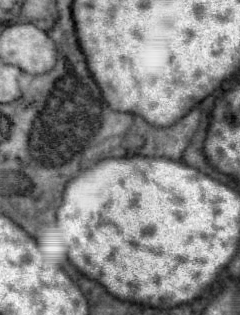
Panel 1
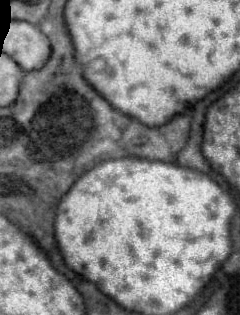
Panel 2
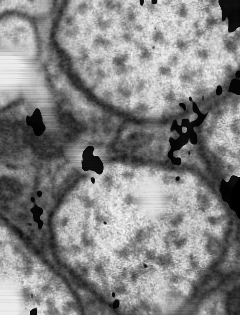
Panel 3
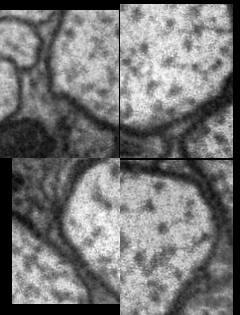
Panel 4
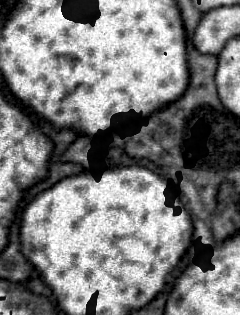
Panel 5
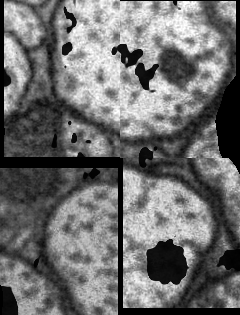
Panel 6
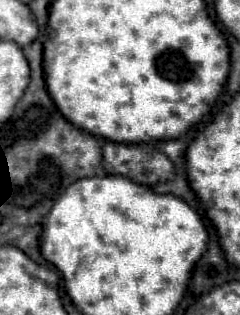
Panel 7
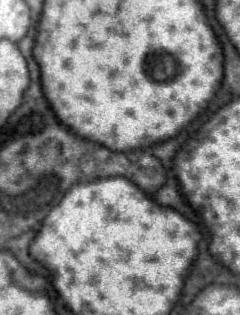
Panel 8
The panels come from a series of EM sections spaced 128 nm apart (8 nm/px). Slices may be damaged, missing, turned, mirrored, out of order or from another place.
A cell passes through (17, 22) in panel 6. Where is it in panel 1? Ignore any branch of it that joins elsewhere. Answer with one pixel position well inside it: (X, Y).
(27, 46)

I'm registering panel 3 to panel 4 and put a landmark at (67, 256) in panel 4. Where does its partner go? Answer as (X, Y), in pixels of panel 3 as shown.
(55, 267)

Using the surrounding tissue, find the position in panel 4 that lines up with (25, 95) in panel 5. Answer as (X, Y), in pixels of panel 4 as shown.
(206, 99)

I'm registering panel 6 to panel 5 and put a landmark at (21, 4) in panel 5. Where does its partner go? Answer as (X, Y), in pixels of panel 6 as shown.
(213, 5)

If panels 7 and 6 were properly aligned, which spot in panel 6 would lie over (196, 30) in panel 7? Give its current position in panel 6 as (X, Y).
(191, 31)

